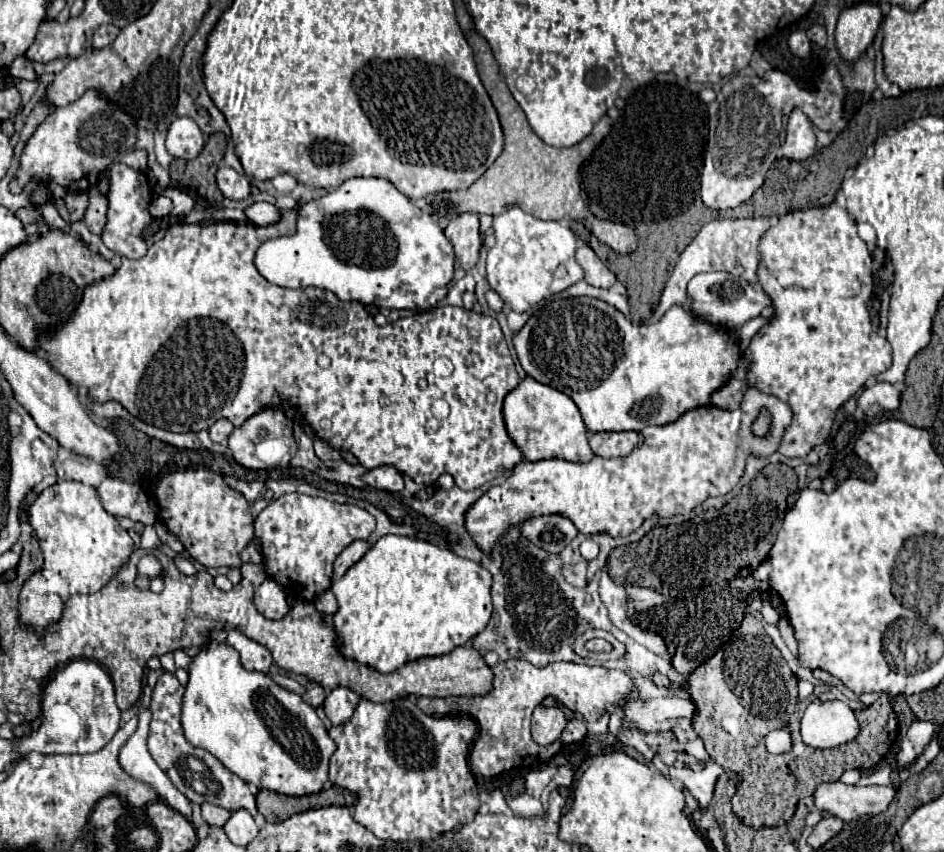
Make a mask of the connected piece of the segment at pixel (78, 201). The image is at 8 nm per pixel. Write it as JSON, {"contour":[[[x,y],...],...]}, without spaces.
{"contour":[[[67,193],[65,203],[67,203],[67,209],[71,213],[71,223],[75,223],[75,221],[83,219],[87,205],[89,205],[89,195],[87,193]]]}

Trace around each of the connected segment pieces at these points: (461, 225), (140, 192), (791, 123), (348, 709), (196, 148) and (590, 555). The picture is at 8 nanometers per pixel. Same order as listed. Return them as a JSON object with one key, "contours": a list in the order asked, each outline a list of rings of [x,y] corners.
{"contours":[[[[461,213],[451,219],[449,227],[445,229],[447,239],[455,249],[455,261],[461,269],[469,271],[479,261],[479,249],[483,245],[479,233],[479,215],[475,213]]],[[[115,163],[111,167],[111,189],[107,193],[109,199],[109,221],[103,231],[103,243],[117,255],[129,257],[129,259],[141,259],[147,251],[143,229],[153,221],[149,215],[149,203],[151,203],[151,189],[147,183],[147,175],[141,171],[133,171],[131,167],[123,163]]],[[[795,109],[787,121],[787,139],[783,143],[783,157],[791,161],[809,159],[815,153],[815,133],[809,117]]],[[[337,687],[327,695],[323,709],[333,725],[341,725],[351,719],[359,701],[361,701],[361,697],[357,697],[355,691],[345,689],[345,687]]],[[[179,117],[169,125],[165,147],[173,157],[195,159],[205,145],[205,137],[191,117]]],[[[589,537],[580,544],[579,552],[585,560],[591,561],[598,556],[599,546]]]]}

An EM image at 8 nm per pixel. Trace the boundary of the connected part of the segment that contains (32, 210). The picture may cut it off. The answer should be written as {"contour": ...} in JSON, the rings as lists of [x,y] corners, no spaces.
{"contour":[[[23,207],[23,209],[19,209],[15,215],[23,221],[25,231],[27,231],[29,237],[33,237],[33,235],[39,233],[39,219],[41,219],[41,215],[39,215],[37,207]]]}

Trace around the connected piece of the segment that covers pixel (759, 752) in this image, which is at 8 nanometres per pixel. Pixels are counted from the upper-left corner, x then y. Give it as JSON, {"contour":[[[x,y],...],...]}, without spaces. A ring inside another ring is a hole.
{"contour":[[[753,615],[743,617],[733,637],[707,663],[693,671],[687,685],[687,693],[697,705],[693,727],[705,741],[707,753],[725,771],[741,777],[741,785],[731,799],[733,811],[741,823],[755,829],[787,823],[795,813],[801,793],[812,796],[819,783],[837,781],[847,769],[863,771],[877,765],[897,739],[897,717],[889,697],[881,695],[871,707],[857,713],[861,731],[853,741],[833,749],[805,747],[799,735],[801,707],[805,705],[797,701],[797,677]],[[787,719],[793,731],[793,749],[783,755],[771,755],[765,751],[763,739]],[[867,733],[877,739],[877,755],[867,745]]]}

